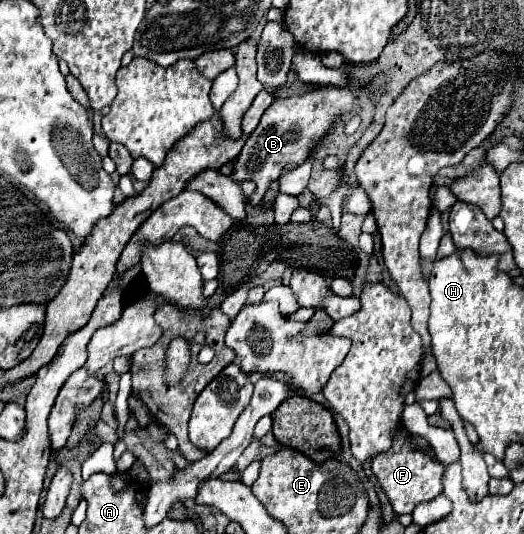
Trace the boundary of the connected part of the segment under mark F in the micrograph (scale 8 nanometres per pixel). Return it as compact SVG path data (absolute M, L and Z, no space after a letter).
M401 426L399 430L393 432L391 448L373 458L373 472L379 478L379 484L385 490L395 514L411 514L417 504L429 502L443 492L441 478L443 478L445 466L435 458L431 458L429 454L425 454L423 450L415 448L409 436L411 434Z

